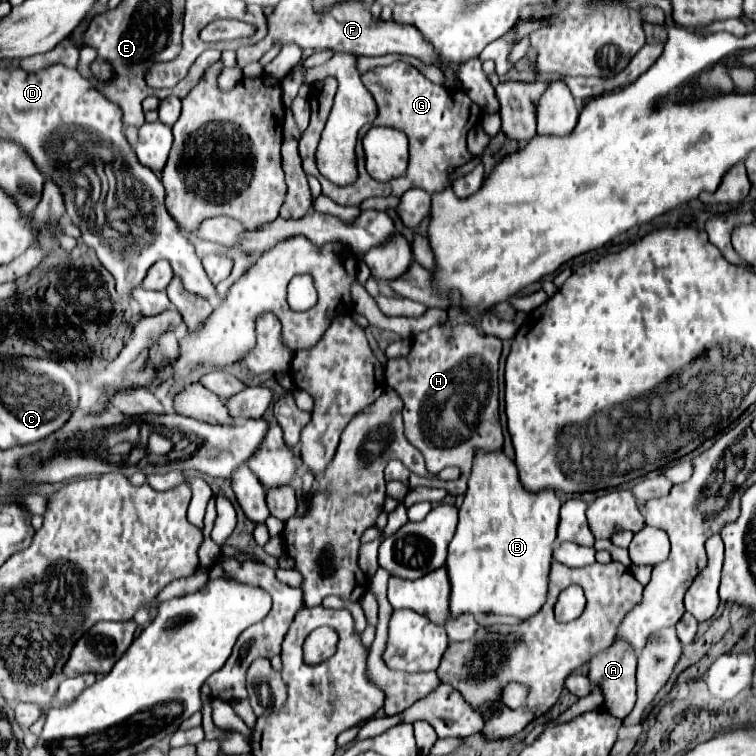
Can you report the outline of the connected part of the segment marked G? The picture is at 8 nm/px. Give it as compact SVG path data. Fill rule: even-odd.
M394 62L390 66L376 66L374 70L370 70L362 76L362 84L366 86L366 90L374 96L374 100L378 104L378 116L372 122L372 126L390 126L390 128L396 128L408 136L408 154L410 154L408 168L406 168L404 176L388 180L388 182L378 182L378 180L370 178L366 174L366 170L362 168L360 178L346 188L340 188L340 186L328 182L322 174L318 174L314 154L316 154L320 134L324 130L324 124L326 124L330 108L332 108L336 88L338 88L338 82L334 78L328 78L322 82L322 90L318 96L316 120L310 120L308 130L300 138L300 156L304 162L304 172L310 176L316 176L322 184L322 194L328 196L330 200L334 200L336 204L360 206L366 198L402 196L410 188L420 188L420 190L426 190L428 194L434 194L448 186L448 168L450 166L460 168L476 158L474 154L470 154L470 150L466 146L466 134L472 126L476 126L480 122L478 120L480 108L478 106L474 108L474 102L468 98L466 92L454 90L454 94L452 94L444 86L432 84L416 68L412 68L404 62Z

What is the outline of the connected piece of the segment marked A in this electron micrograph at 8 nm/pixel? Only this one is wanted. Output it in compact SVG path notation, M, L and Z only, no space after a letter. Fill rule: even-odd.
M616 638L606 650L598 652L588 664L588 680L594 688L600 688L604 694L602 710L614 718L624 720L634 704L636 704L636 652L624 642L624 638Z

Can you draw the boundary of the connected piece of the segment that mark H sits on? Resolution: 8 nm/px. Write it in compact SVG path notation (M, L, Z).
M458 324L454 328L450 326L434 326L430 328L428 332L422 332L418 334L414 340L412 340L412 348L410 348L410 354L408 356L400 356L400 358L392 358L388 360L386 364L386 382L390 388L394 388L400 398L404 400L404 434L408 438L408 442L418 448L426 460L426 468L432 476L436 476L440 470L444 470L446 466L458 466L460 468L460 478L458 480L452 480L452 482L444 482L444 480L438 480L438 478L420 478L416 474L412 474L410 470L406 470L406 466L400 462L400 460L392 460L386 464L386 470L384 470L384 476L386 476L386 482L392 482L392 480L398 480L402 482L404 486L408 488L416 488L416 486L428 486L428 488L444 488L450 496L460 496L466 492L466 480L468 480L468 474L470 474L470 468L472 468L472 458L474 458L474 448L486 448L488 452L492 450L500 450L502 448L502 432L500 432L500 424L496 424L494 420L498 418L498 360L500 360L500 352L502 352L502 342L496 338L496 336L488 336L484 332L480 332L474 324Z

